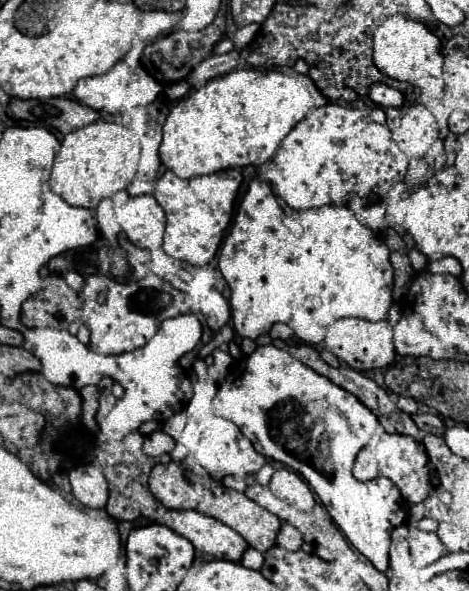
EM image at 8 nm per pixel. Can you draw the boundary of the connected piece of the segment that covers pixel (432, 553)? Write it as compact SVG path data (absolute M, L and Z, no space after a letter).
M410 529L410 535L408 535L408 543L410 543L410 553L412 553L412 559L418 563L418 565L430 565L434 563L436 559L440 559L444 555L444 547L438 539L436 533L428 533L428 531L418 531L418 529Z

